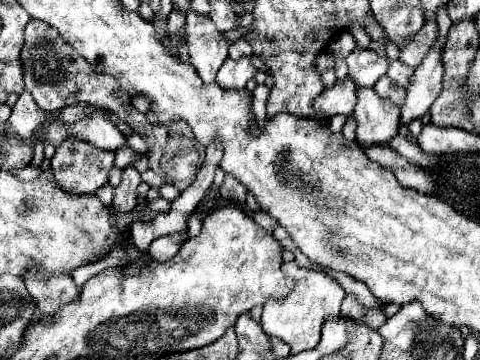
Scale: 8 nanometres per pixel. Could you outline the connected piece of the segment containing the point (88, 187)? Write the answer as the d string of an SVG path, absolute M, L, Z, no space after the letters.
M65 139L53 159L51 169L61 189L69 193L95 193L107 183L107 173L113 167L113 151L103 151L81 143L79 139Z

